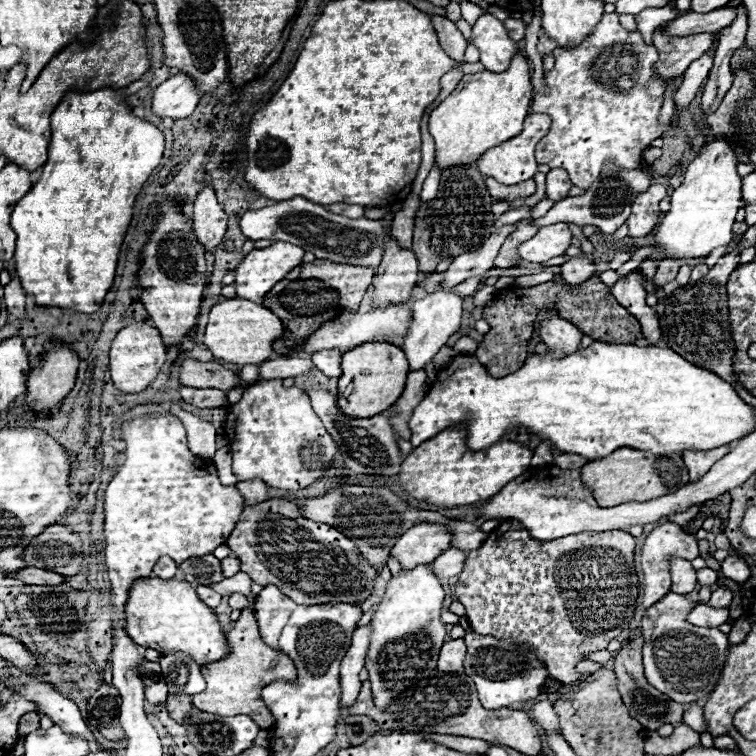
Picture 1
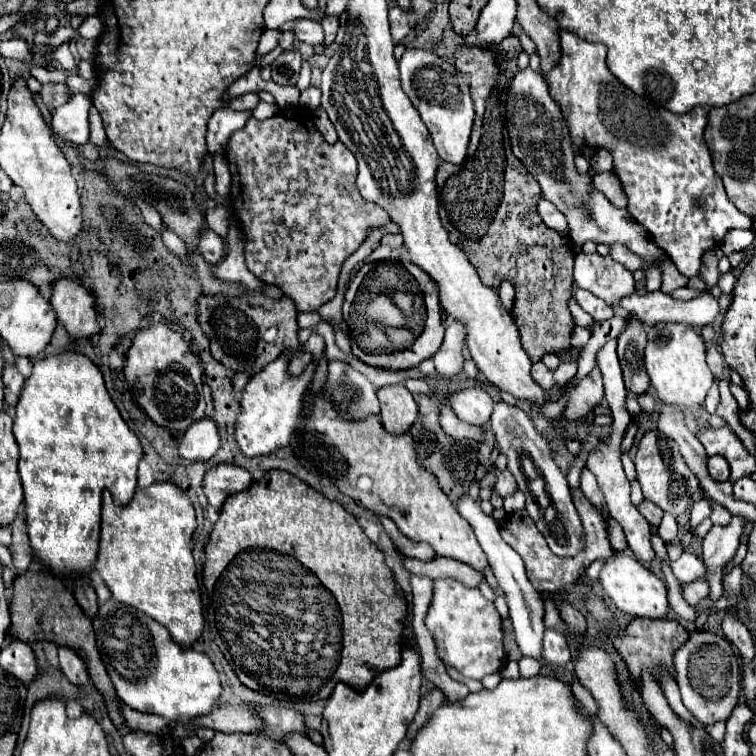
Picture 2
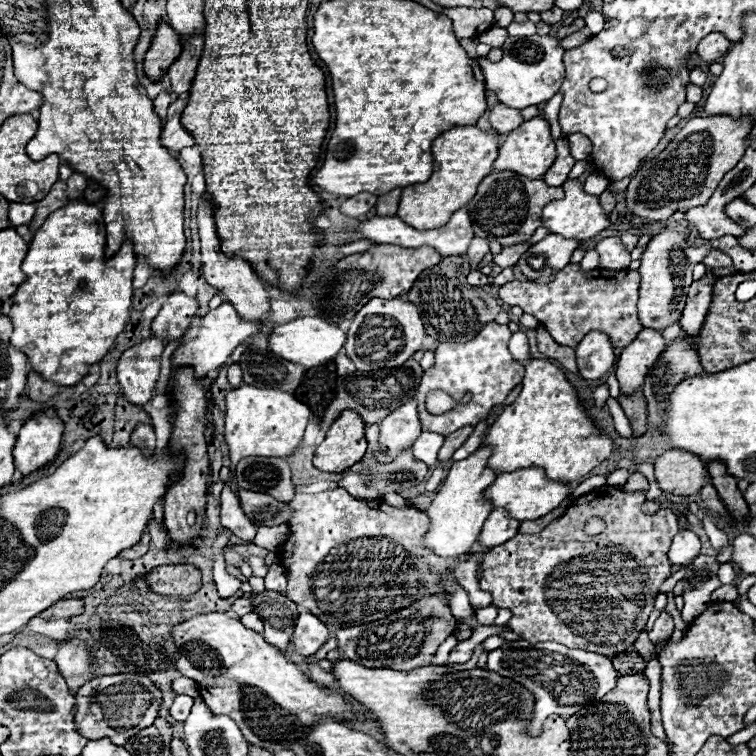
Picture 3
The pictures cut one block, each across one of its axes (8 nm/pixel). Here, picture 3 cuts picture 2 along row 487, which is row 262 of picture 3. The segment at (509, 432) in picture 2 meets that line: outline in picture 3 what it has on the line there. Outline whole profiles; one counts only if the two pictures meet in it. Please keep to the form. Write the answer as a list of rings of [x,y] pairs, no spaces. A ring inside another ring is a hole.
[[[548,234],[520,256],[518,268],[530,280],[556,274],[570,262],[570,256],[578,246],[580,246],[578,240]]]

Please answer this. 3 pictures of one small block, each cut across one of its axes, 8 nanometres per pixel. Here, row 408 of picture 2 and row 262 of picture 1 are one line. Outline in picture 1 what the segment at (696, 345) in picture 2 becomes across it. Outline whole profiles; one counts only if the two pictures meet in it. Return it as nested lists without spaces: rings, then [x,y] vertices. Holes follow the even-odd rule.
[[[714,138],[704,144],[698,156],[686,166],[682,184],[670,196],[670,212],[664,214],[656,228],[660,252],[678,254],[678,260],[696,264],[700,256],[732,242],[732,224],[738,208],[742,206],[742,176],[738,176],[736,166],[736,152],[726,138]]]

